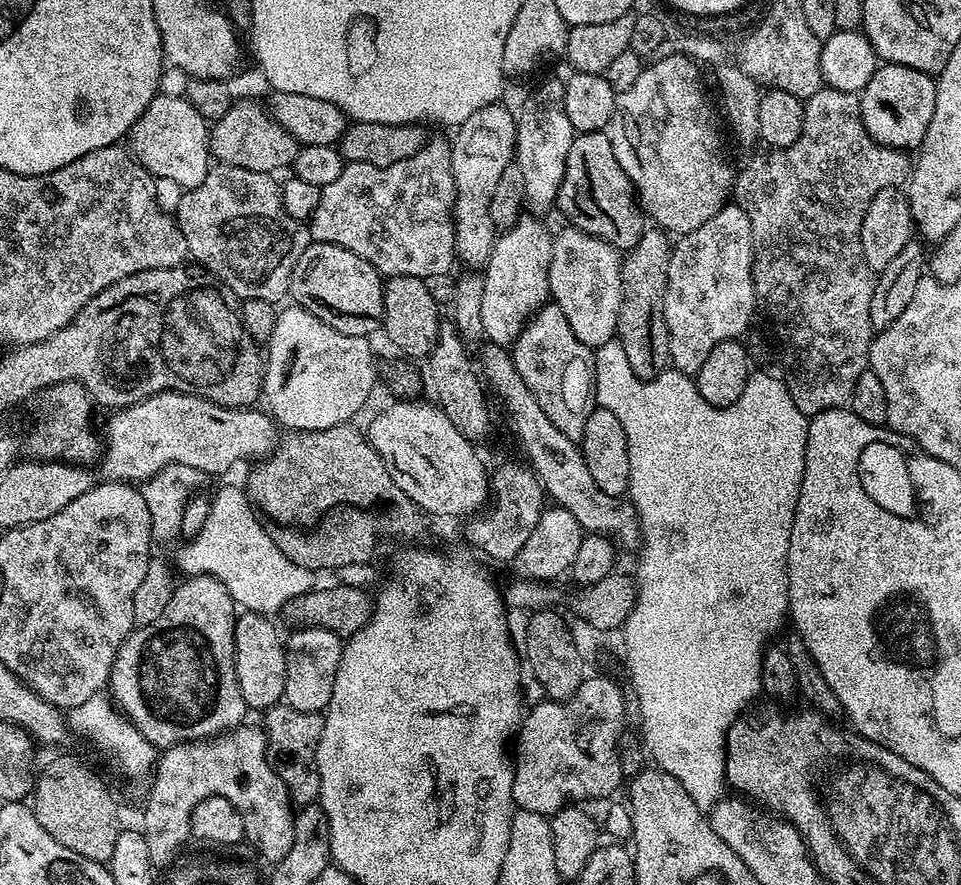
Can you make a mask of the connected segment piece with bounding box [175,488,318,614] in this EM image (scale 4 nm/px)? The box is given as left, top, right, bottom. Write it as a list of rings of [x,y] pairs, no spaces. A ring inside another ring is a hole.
[[[224,488],[217,496],[213,495],[211,501],[210,514],[206,514],[206,523],[202,526],[202,530],[198,530],[198,534],[184,542],[184,545],[176,552],[177,565],[175,564],[175,567],[177,569],[180,567],[185,577],[213,576],[218,578],[218,582],[222,582],[222,586],[230,590],[232,601],[236,605],[241,609],[261,614],[279,613],[294,598],[311,592],[317,587],[317,577],[309,568],[290,562],[290,558],[286,558],[286,554],[282,554],[278,546],[274,546],[270,534],[260,525],[260,516],[252,507],[251,500],[241,489],[239,492],[236,488]]]

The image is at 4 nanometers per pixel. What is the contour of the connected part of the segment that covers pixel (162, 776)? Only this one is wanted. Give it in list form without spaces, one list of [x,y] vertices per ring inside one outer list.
[[[245,722],[238,728],[231,728],[228,732],[212,736],[208,740],[188,740],[184,744],[175,744],[159,753],[156,767],[150,777],[152,785],[149,786],[148,797],[144,800],[144,824],[142,823],[153,869],[167,869],[181,855],[180,847],[192,836],[190,818],[194,806],[211,796],[226,798],[236,807],[238,814],[242,814],[247,843],[252,843],[260,851],[261,858],[269,860],[269,865],[275,866],[282,862],[290,846],[294,846],[296,818],[293,802],[282,778],[278,778],[272,768],[272,761],[268,759],[268,743],[263,727],[251,728],[250,724]]]

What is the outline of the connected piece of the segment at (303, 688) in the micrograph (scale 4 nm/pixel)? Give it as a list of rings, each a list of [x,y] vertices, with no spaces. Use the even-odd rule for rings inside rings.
[[[297,627],[295,631],[296,633],[286,640],[286,686],[283,703],[289,704],[294,710],[323,713],[334,694],[334,678],[338,678],[338,666],[342,662],[344,644],[341,637],[330,630]]]

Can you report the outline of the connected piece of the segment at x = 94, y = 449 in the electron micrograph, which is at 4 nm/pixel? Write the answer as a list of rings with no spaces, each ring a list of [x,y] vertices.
[[[67,380],[43,390],[40,400],[40,417],[28,436],[28,448],[37,460],[59,460],[66,464],[92,466],[102,456],[102,440],[92,429],[94,401],[77,380]]]

